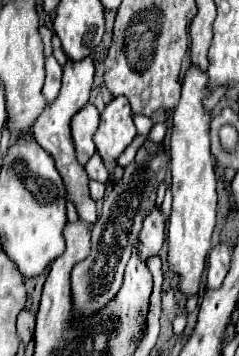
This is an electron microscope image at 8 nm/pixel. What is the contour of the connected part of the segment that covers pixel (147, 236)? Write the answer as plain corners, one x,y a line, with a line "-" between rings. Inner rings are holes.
154,208
142,226
142,232
138,236
138,256
142,262
156,256
164,244
164,218
158,208

